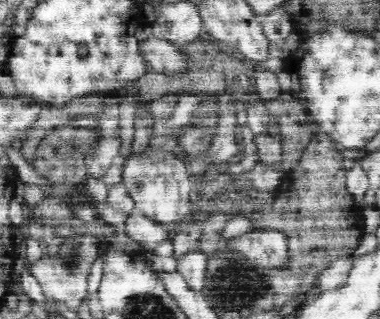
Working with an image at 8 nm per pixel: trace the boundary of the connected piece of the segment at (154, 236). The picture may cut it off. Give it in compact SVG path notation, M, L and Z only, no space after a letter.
M135 211L129 215L121 227L132 240L140 242L140 248L144 252L154 251L159 242L173 236L173 231L168 224L160 224Z

